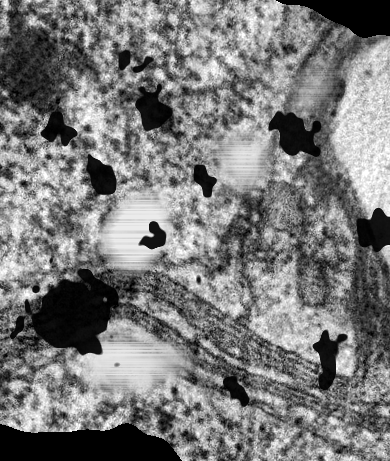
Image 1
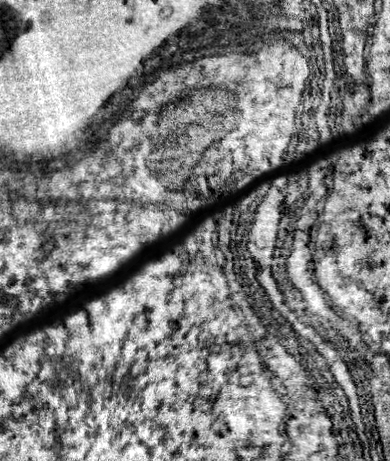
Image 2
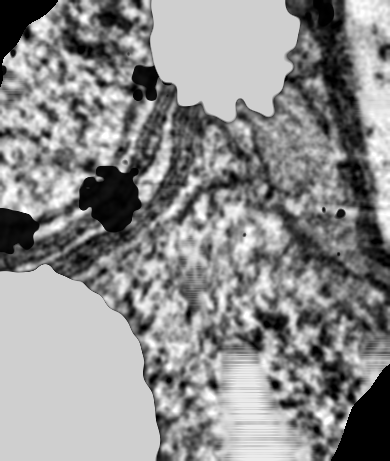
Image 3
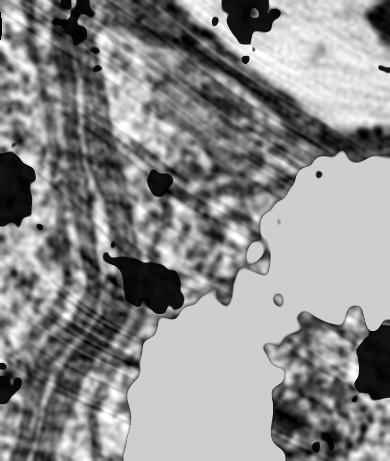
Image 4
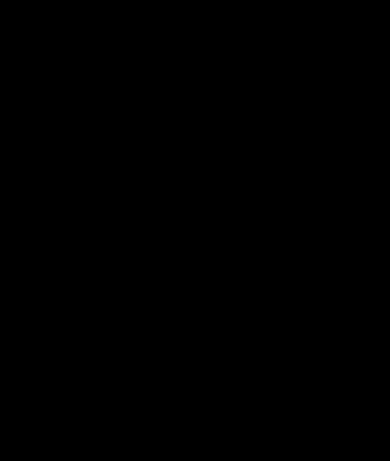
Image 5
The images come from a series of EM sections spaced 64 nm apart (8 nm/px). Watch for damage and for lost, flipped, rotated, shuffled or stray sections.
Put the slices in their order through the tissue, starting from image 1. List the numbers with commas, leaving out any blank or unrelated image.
1, 4, 2, 3

